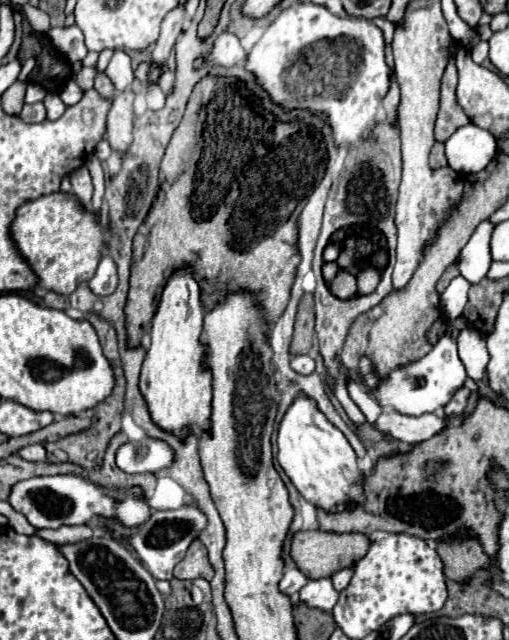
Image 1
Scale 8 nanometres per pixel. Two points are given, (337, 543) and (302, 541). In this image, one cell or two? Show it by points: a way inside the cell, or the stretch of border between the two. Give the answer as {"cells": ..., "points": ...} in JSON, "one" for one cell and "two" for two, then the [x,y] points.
{"cells":"one","points":[[320,540]]}

